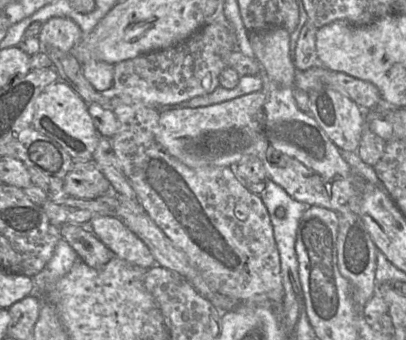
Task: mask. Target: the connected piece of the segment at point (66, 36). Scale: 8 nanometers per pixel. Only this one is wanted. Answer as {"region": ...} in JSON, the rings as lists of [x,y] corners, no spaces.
{"region":[[[52,17],[44,22],[37,37],[41,43],[41,50],[43,49],[43,46],[49,45],[58,48],[63,52],[69,52],[82,39],[83,33],[78,24],[72,19],[66,17]]]}

